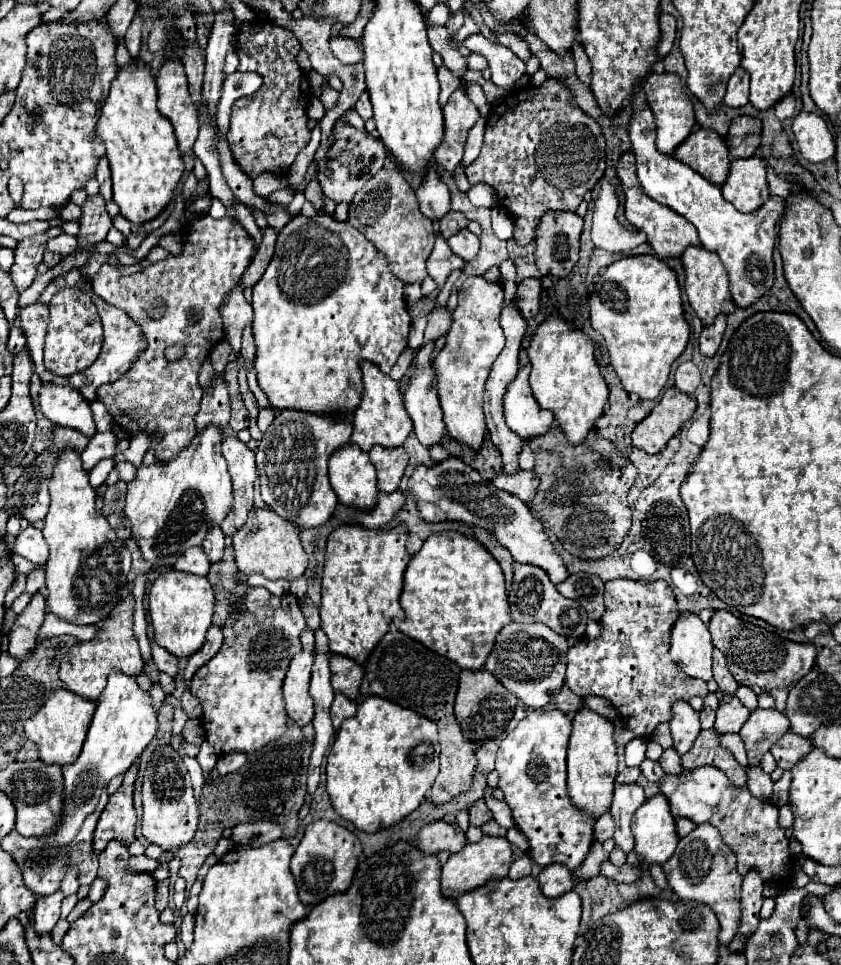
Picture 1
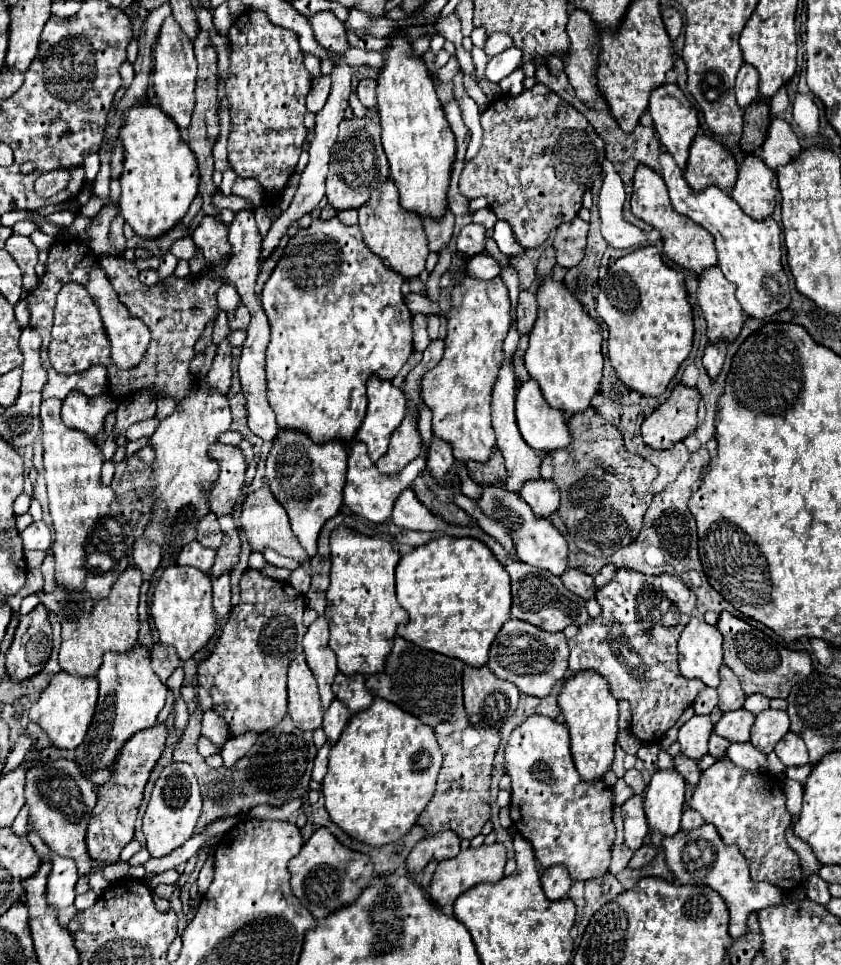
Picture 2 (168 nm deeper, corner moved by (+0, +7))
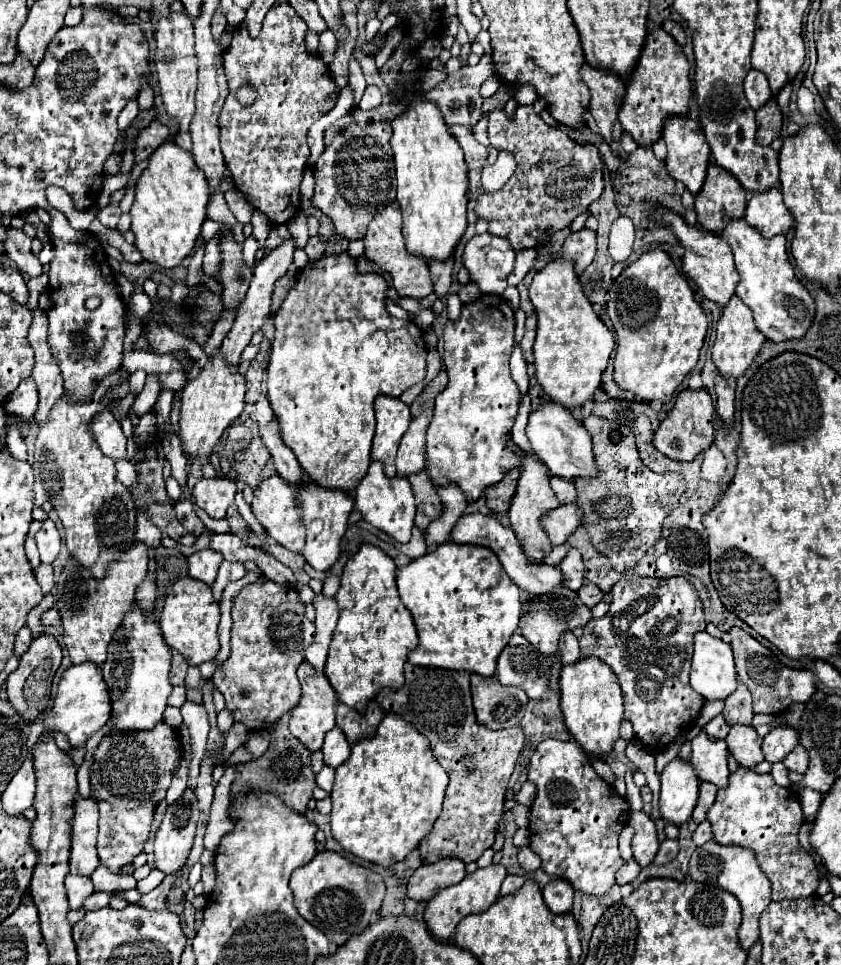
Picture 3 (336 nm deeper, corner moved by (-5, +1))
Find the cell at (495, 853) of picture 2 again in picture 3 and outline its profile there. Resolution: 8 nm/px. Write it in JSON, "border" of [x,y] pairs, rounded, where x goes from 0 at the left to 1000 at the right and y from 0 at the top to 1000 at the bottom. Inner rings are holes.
{"border":[[[584,894],[581,898],[574,898],[574,901],[567,901],[565,905],[555,907],[548,915],[543,917],[534,917],[529,921],[524,921],[508,938],[505,942],[505,956],[512,965],[512,969],[522,975],[534,975],[543,956],[555,948],[555,946],[570,946],[570,944],[577,944],[591,930],[593,930],[593,921],[596,921],[596,915],[598,911],[603,909],[603,901],[598,896],[589,896]]]}

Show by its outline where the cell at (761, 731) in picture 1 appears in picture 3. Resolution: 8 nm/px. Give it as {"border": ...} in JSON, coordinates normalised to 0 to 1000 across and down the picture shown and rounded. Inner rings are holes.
{"border":[[[926,751],[907,764],[907,780],[914,791],[931,789],[941,776],[950,770],[950,762],[938,751]]]}

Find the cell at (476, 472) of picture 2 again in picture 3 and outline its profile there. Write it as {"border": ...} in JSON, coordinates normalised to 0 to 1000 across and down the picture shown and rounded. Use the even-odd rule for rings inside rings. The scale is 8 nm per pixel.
{"border":[[[608,486],[608,488],[603,488],[603,492],[593,501],[579,505],[577,517],[579,517],[579,525],[584,530],[589,530],[589,532],[603,532],[603,527],[608,523],[608,515],[612,511],[615,496],[617,496],[617,488]]]}

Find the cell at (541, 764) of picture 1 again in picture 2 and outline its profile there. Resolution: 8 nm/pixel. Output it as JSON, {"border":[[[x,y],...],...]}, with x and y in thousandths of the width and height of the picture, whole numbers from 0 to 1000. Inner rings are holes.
{"border":[[[647,741],[628,743],[602,772],[602,799],[609,807],[606,847],[616,863],[635,878],[647,898],[671,896],[683,913],[723,905],[730,876],[728,818],[713,807],[697,811],[683,795],[671,749]]]}

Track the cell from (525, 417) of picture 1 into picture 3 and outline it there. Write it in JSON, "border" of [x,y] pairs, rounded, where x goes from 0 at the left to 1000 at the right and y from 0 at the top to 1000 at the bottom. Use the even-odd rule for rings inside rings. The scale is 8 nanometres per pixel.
{"border":[[[650,416],[650,418],[641,420],[636,426],[631,426],[629,438],[627,438],[627,453],[629,453],[631,465],[653,484],[655,492],[662,492],[669,496],[710,492],[700,447],[691,438],[684,436],[679,426],[669,424],[667,420]]]}

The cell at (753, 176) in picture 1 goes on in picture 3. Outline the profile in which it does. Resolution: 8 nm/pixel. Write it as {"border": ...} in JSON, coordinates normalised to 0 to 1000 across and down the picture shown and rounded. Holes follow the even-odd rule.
{"border":[[[924,194],[893,200],[886,217],[886,229],[902,237],[907,246],[936,241],[943,235],[943,223],[933,217],[931,202]]]}

